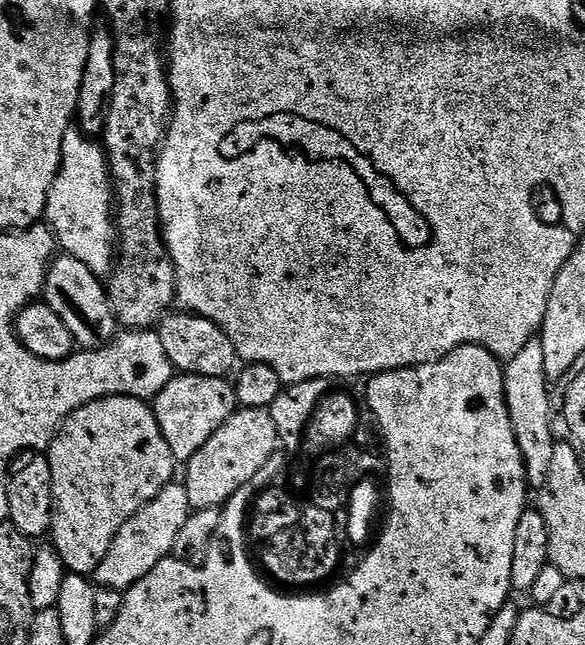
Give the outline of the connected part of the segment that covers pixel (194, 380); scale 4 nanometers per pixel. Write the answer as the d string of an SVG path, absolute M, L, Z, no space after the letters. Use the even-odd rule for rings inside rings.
M175 375L152 400L152 409L159 428L170 446L172 457L186 464L237 409L233 383L225 377Z

